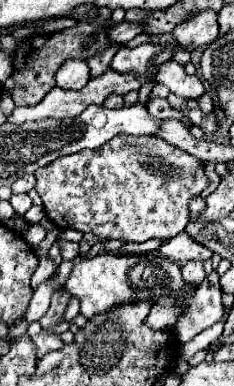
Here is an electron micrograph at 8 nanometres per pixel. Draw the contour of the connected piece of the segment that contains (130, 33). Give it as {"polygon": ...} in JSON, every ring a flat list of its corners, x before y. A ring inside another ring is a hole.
{"polygon":[[122,21,120,25,108,29,108,39,116,41,116,43,128,43,130,39,134,39,134,37,140,35,140,33,144,33,144,25]]}

